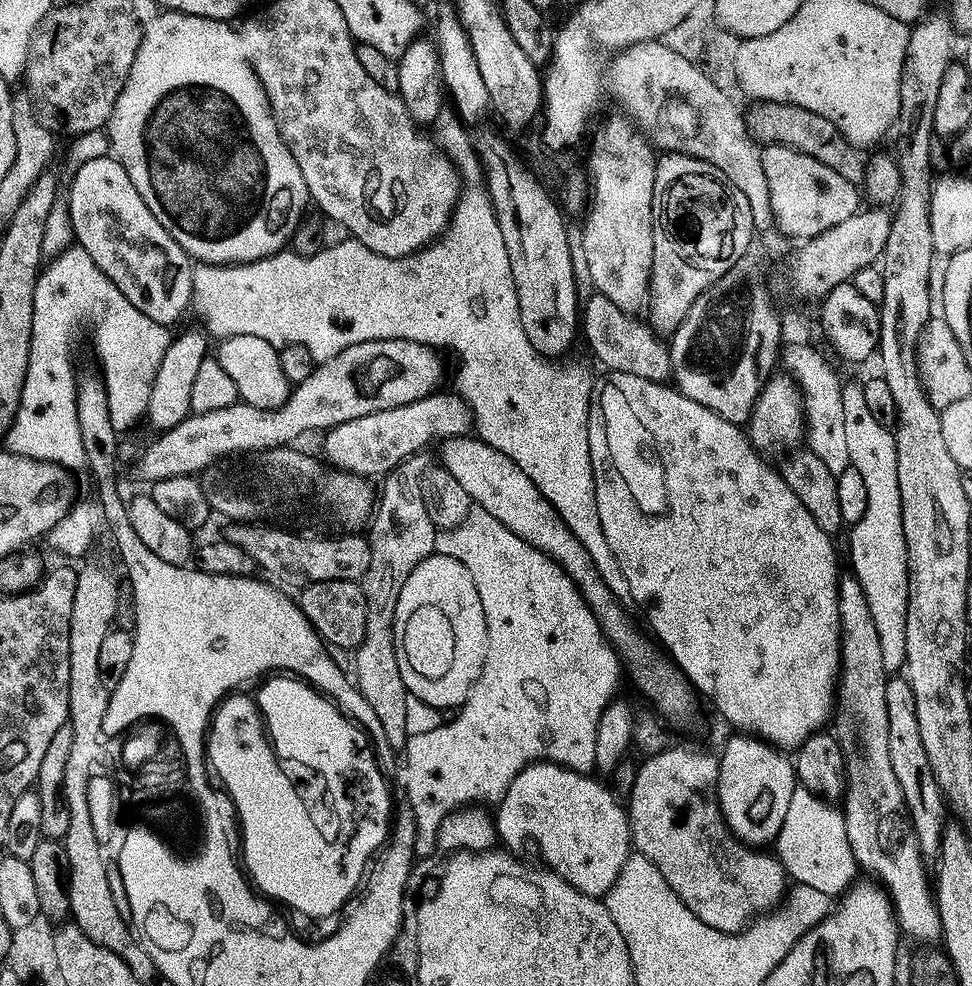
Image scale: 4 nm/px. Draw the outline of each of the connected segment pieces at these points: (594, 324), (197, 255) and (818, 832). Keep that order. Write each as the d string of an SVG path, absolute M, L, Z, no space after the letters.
M592 294L588 301L582 304L582 340L588 343L588 348L605 364L608 372L625 372L638 374L638 378L646 378L664 382L671 377L672 365L668 362L668 344L643 319L618 310L610 298Z
M161 11L142 38L142 46L134 58L126 86L122 94L118 94L114 114L106 125L111 155L120 161L126 174L130 174L134 190L142 194L142 202L150 206L150 214L162 222L170 238L174 238L174 242L178 242L193 261L201 264L249 264L251 260L261 260L275 252L285 251L286 245L301 227L300 215L304 207L310 204L306 178L302 178L302 170L298 170L298 162L294 162L294 154L282 138L262 82L248 61L241 33L237 29L235 32L232 27L231 23L222 20L191 16L185 12Z
M796 787L794 794L790 794L786 818L782 818L778 856L793 881L814 886L814 890L822 890L822 894L836 898L852 887L858 869L844 833L843 815L837 807L831 806L827 799L810 789Z

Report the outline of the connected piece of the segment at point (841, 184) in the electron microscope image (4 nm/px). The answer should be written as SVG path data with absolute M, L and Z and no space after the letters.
M769 144L761 151L760 157L766 182L770 185L770 210L776 220L776 228L785 237L797 236L797 241L806 241L812 236L822 234L822 230L830 230L830 226L838 226L838 222L846 222L846 218L850 218L861 207L862 196L857 185L842 178L842 174L830 170L830 166L826 166L806 152L787 148L785 144Z

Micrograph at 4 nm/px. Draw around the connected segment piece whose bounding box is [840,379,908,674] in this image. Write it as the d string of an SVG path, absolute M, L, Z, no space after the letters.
M858 379L841 383L842 415L846 421L846 443L850 450L850 467L858 470L866 482L866 514L851 525L848 556L852 559L851 575L866 594L874 630L878 630L878 646L882 648L885 673L896 674L904 668L906 658L906 614L908 613L908 555L906 534L900 517L896 438L891 428L878 426L866 407L864 385Z

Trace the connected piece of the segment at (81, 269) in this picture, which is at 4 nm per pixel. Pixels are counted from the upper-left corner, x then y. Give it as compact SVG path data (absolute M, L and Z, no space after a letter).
M69 246L59 254L53 255L52 260L43 265L40 275L36 278L34 286L34 304L32 314L32 333L30 334L30 354L26 366L26 378L20 395L20 405L12 419L12 425L8 427L8 433L2 437L7 451L45 460L51 464L58 464L65 470L85 467L84 447L82 446L82 434L78 430L78 406L76 405L76 364L72 361L72 351L76 348L76 339L83 328L92 328L92 336L100 340L104 336L104 323L116 328L104 336L100 344L100 364L104 367L103 375L106 377L108 389L108 407L112 409L112 425L117 434L124 434L127 428L136 424L136 419L143 417L147 410L147 400L150 398L152 379L158 370L162 343L160 344L161 325L154 323L146 314L139 312L130 302L126 302L126 294L94 266L90 254L79 246Z

